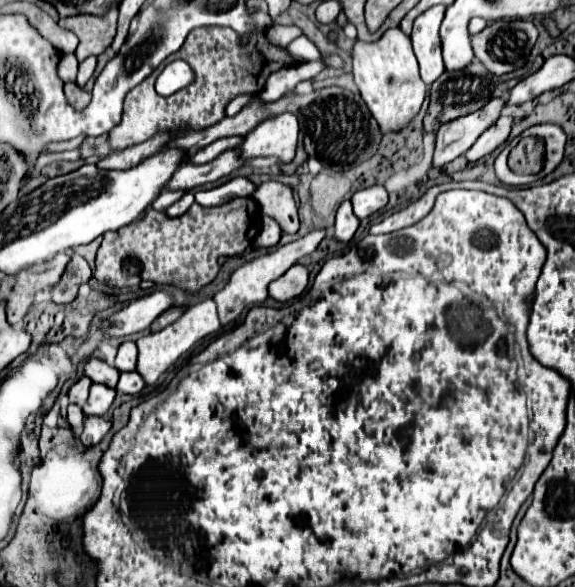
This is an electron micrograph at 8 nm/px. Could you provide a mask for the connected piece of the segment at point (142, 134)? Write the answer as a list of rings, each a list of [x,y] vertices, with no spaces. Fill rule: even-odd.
[[[223,27],[193,29],[187,35],[183,49],[170,55],[143,83],[139,83],[135,89],[127,93],[123,103],[121,123],[109,133],[109,147],[113,151],[125,149],[129,145],[143,143],[151,139],[155,133],[165,129],[179,129],[179,127],[189,127],[191,131],[205,129],[223,119],[223,111],[233,97],[241,93],[257,95],[263,89],[269,73],[287,67],[291,63],[295,61],[285,53],[285,49],[267,43],[263,31],[253,33],[247,45],[239,45],[239,37],[235,33],[223,33]],[[173,59],[187,61],[193,67],[197,79],[193,85],[169,97],[159,97],[159,93],[155,91],[155,79]]]

